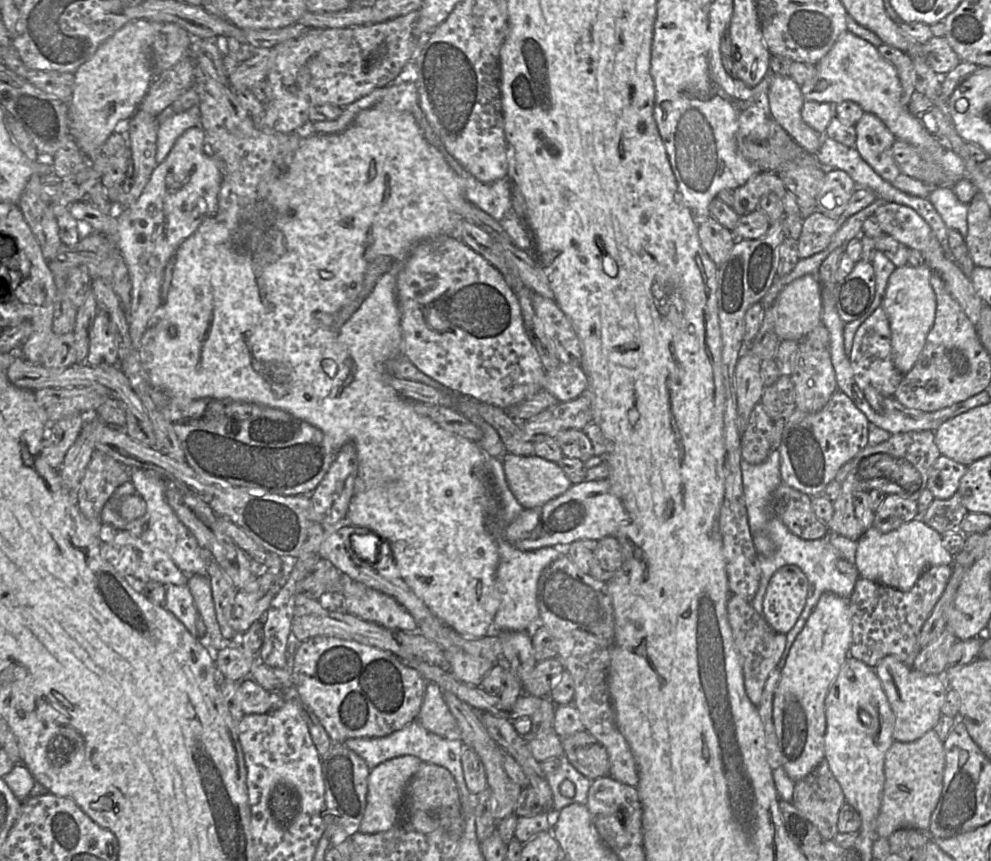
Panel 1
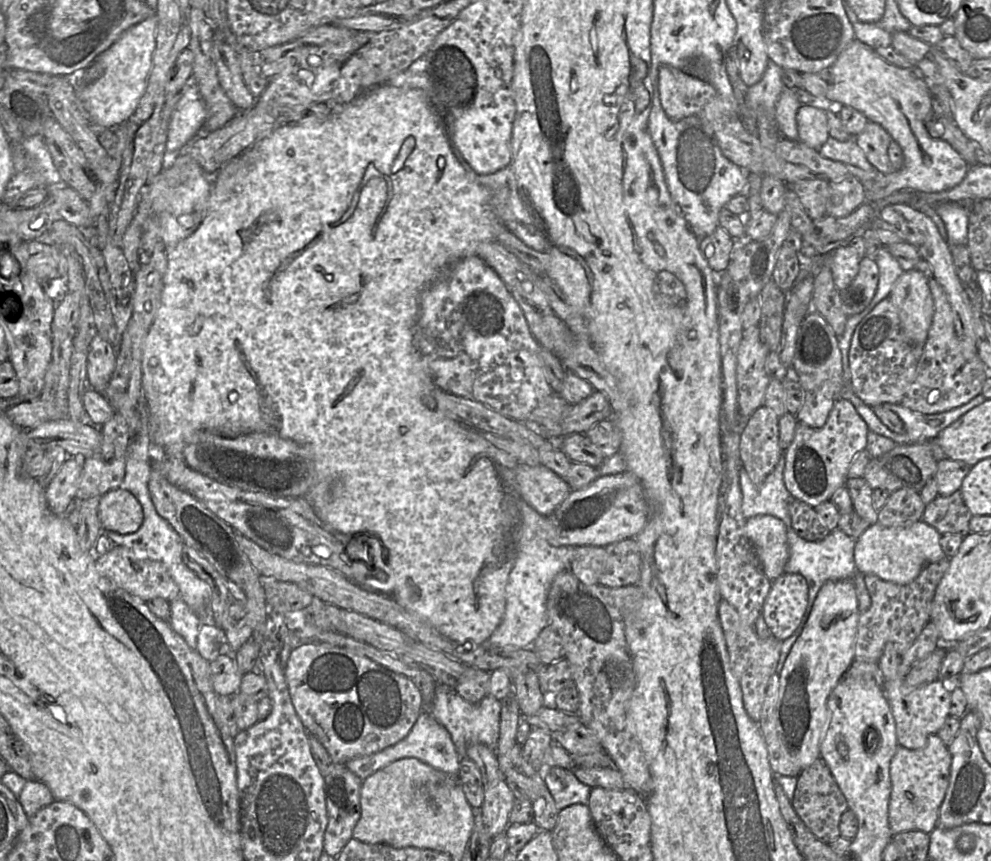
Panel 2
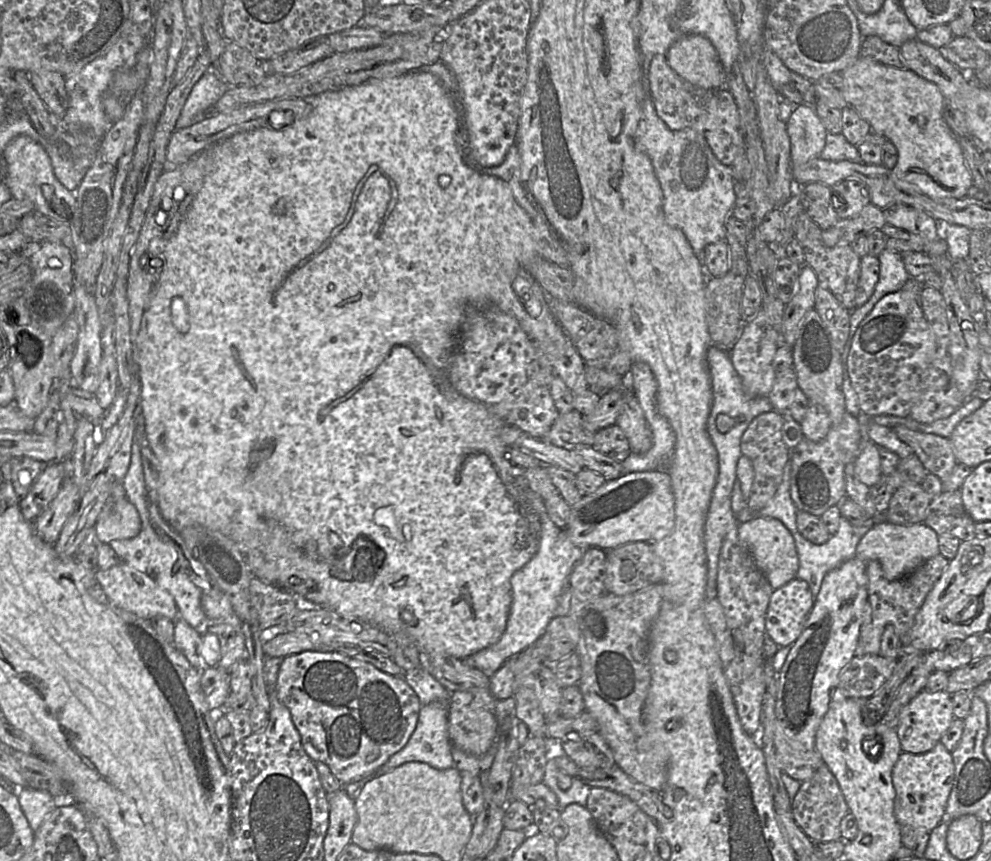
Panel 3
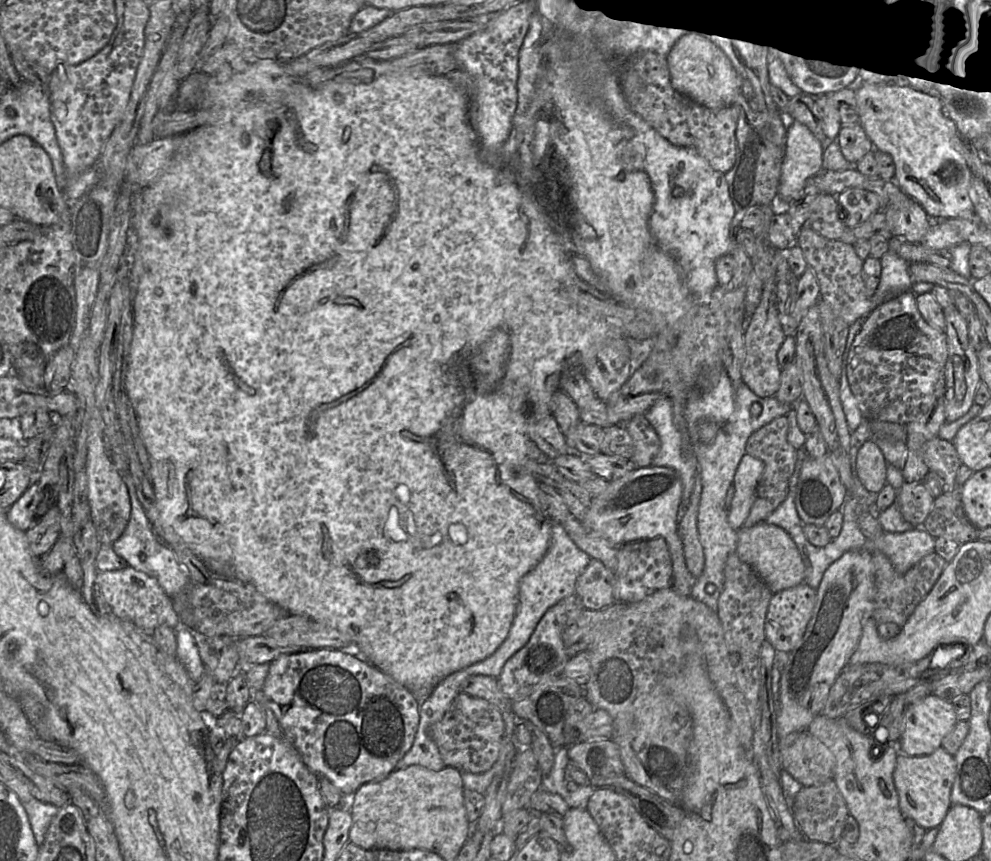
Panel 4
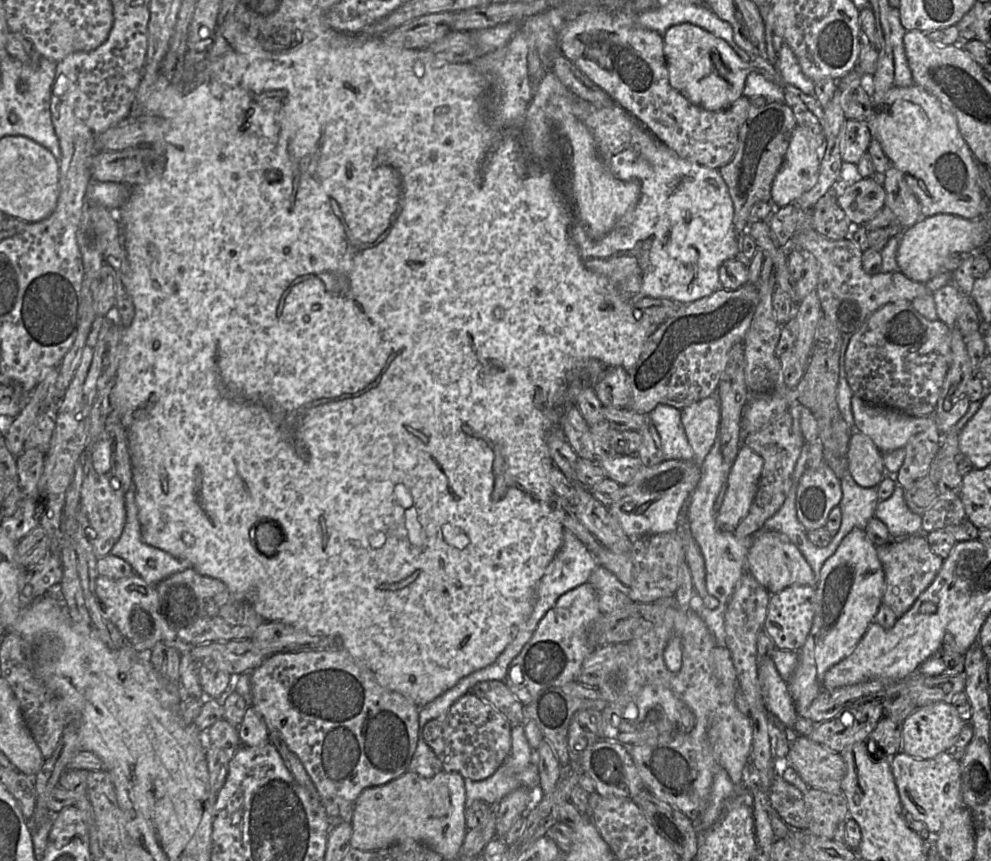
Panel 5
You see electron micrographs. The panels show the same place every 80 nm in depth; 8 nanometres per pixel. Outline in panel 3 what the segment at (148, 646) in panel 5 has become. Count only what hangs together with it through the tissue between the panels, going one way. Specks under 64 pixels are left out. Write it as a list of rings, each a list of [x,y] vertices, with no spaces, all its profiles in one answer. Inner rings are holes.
[[[118,562],[109,569],[98,569],[95,576],[107,598],[119,608],[142,619],[151,620],[156,616],[164,616],[174,622],[177,620],[178,610],[173,596],[161,588],[152,577],[127,563]]]

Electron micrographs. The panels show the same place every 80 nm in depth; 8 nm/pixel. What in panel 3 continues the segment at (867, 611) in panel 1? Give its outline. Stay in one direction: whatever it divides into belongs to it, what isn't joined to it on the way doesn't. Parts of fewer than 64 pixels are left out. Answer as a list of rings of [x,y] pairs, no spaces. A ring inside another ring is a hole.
[[[936,555],[922,563],[914,572],[899,580],[888,580],[884,576],[882,566],[877,560],[867,562],[868,599],[872,607],[872,621],[861,627],[856,657],[880,655],[881,637],[887,625],[894,626],[903,649],[910,647],[910,630],[915,617],[921,609],[927,595],[932,590],[949,561],[943,556]]]

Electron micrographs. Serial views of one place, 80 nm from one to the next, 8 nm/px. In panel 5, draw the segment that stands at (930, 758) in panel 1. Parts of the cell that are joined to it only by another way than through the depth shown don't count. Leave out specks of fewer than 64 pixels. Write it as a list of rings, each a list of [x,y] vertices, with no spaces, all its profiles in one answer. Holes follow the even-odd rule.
[[[904,752],[891,757],[891,770],[905,813],[922,822],[936,836],[948,815],[964,807],[961,797],[961,766],[948,752],[933,759],[915,759]]]

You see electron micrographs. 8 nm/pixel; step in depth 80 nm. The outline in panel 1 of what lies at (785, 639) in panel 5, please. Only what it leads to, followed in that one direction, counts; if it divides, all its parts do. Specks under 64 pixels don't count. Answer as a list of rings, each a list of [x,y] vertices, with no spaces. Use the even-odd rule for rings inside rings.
[[[784,565],[771,577],[763,600],[764,618],[776,631],[787,634],[801,615],[808,597],[808,579],[800,567]]]

